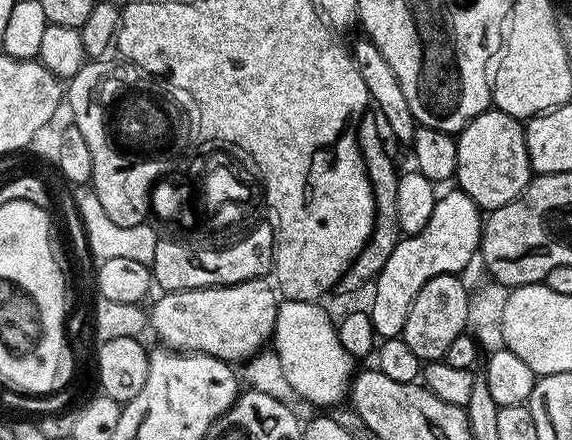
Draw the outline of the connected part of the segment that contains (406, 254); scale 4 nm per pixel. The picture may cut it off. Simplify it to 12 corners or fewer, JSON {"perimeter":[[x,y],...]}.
{"perimeter":[[460,190],[403,235],[372,281],[375,337],[401,337],[420,286],[479,255],[483,213]]}

